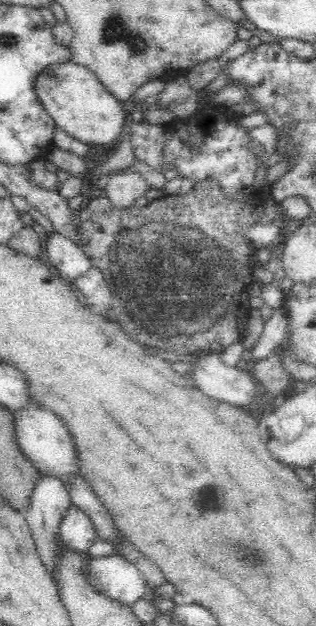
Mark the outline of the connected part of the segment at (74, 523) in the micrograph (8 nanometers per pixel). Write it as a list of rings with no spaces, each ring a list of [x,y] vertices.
[[[71,503],[62,518],[59,536],[68,549],[87,554],[95,538],[98,537],[90,518],[78,505]]]

